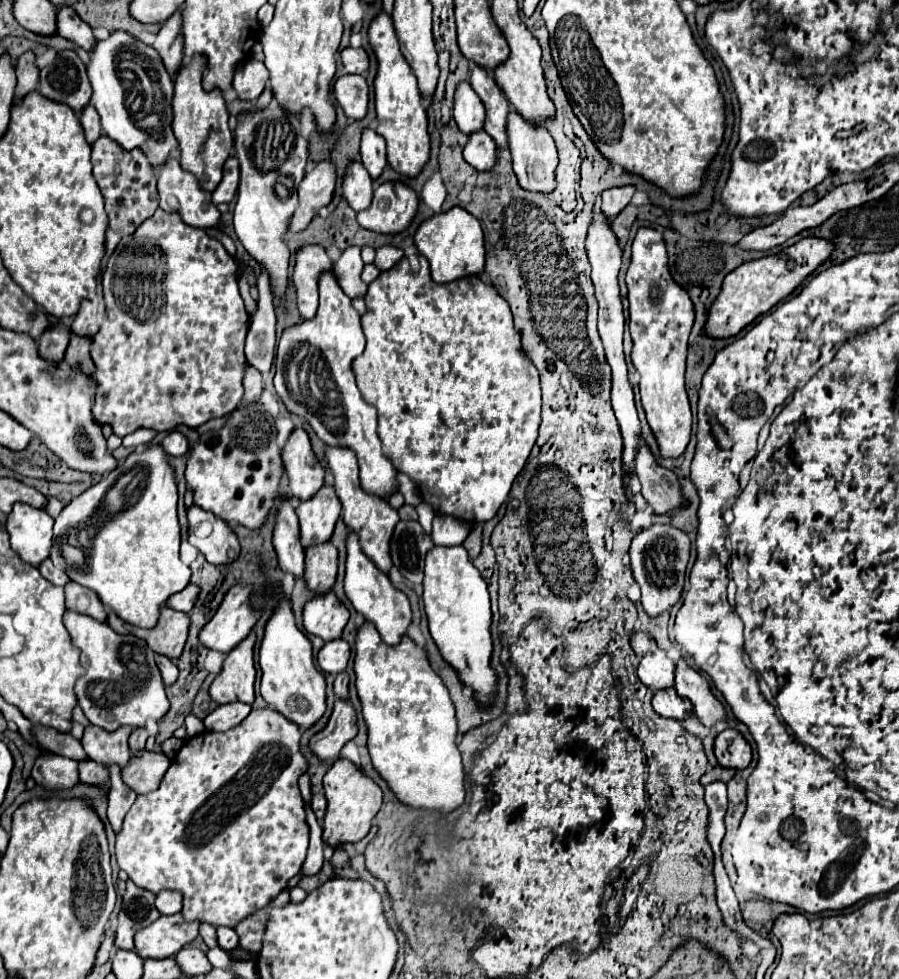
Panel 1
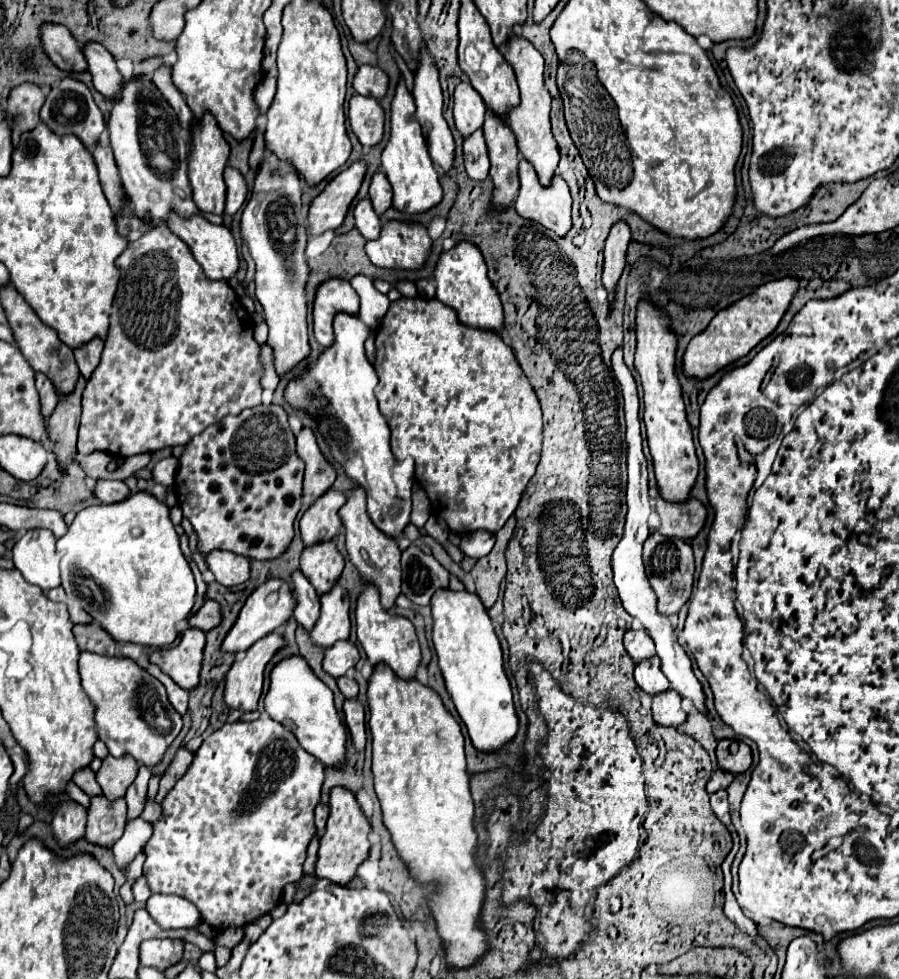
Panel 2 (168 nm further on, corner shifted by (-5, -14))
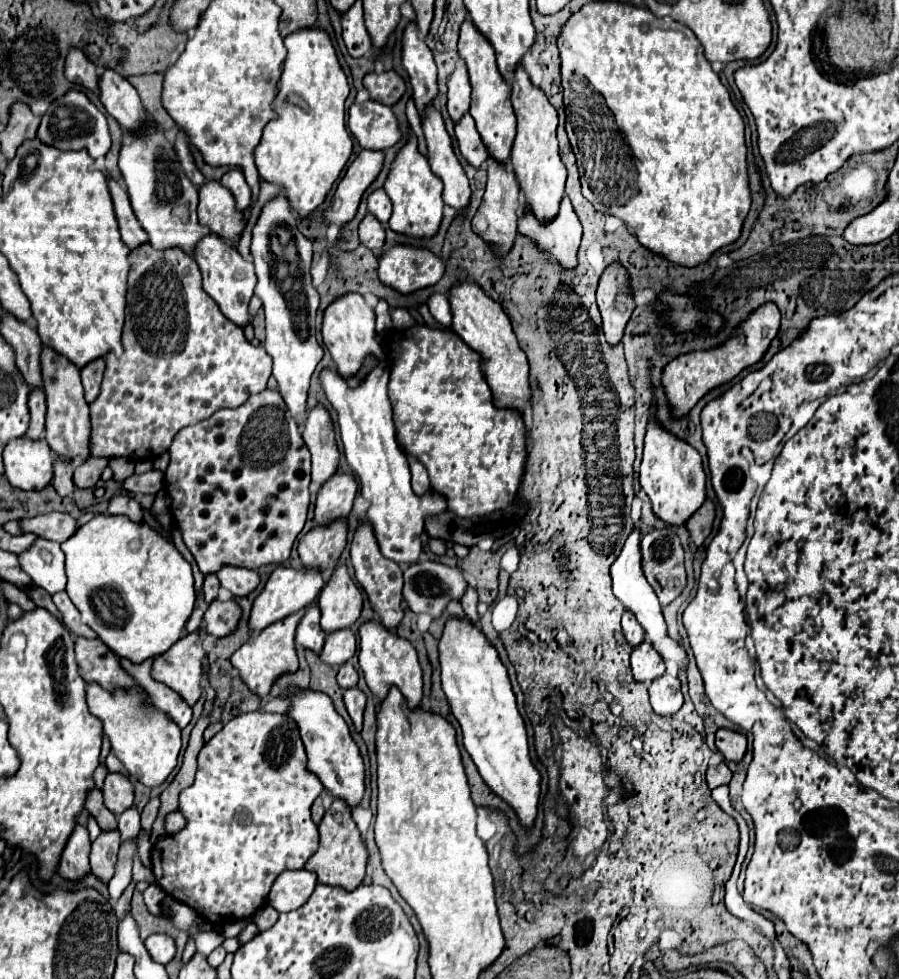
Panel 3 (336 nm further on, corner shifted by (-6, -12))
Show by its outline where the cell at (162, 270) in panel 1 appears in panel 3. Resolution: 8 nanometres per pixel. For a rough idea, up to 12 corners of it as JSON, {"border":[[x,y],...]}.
{"border":[[182,248],[130,250],[90,456],[156,460],[272,358]]}

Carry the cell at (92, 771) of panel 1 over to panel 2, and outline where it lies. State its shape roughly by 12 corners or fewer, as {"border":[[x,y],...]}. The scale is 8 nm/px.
{"border":[[91,798],[87,842],[111,848],[127,822],[125,800]]}

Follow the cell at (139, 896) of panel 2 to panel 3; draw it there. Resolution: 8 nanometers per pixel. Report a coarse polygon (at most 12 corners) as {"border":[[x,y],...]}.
{"border":[[156,882],[144,890],[144,902],[156,916],[162,914],[164,890]]}

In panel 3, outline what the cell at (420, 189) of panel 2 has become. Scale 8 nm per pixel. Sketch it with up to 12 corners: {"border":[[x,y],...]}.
{"border":[[418,140],[396,154],[384,190],[388,226],[434,236],[442,220],[442,182]]}

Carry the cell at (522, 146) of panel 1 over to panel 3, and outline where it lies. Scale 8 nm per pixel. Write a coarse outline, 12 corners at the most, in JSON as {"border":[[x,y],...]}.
{"border":[[568,196],[550,222],[524,208],[518,232],[576,266],[582,226]]}

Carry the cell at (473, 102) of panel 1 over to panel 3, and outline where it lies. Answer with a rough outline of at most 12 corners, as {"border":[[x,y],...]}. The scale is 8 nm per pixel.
{"border":[[466,64],[448,80],[448,114],[458,122],[470,110]]}

